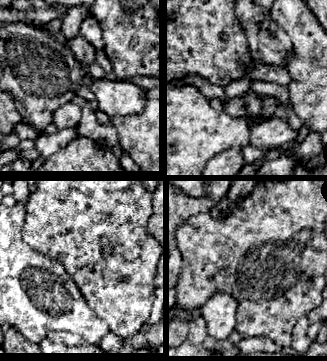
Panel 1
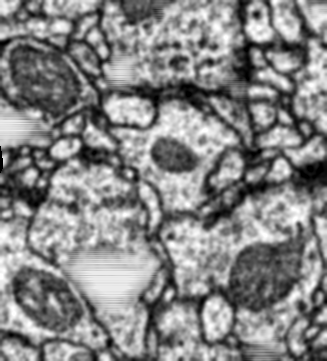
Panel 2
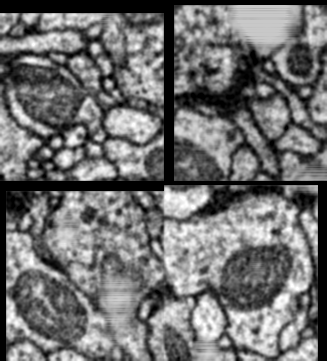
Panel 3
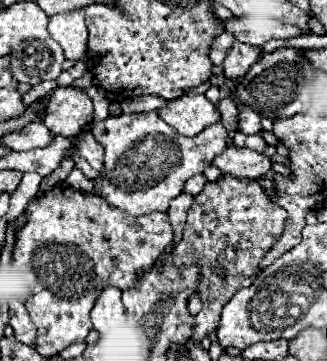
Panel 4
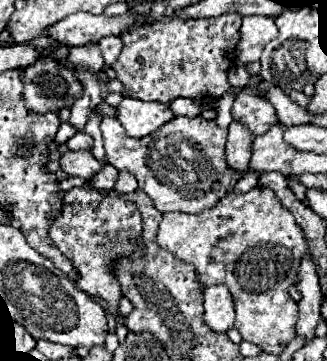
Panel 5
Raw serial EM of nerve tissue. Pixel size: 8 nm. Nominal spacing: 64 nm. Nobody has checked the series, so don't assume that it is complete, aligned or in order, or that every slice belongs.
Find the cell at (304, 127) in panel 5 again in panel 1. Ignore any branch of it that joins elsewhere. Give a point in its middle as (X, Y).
(272, 133)

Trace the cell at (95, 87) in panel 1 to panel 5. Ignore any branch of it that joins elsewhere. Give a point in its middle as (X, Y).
(139, 118)

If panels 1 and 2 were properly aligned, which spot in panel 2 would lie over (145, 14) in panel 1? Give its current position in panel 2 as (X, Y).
(150, 24)

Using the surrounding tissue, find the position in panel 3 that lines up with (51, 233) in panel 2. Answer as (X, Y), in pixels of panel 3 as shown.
(57, 243)

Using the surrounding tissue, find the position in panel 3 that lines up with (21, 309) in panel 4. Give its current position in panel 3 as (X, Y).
(296, 313)

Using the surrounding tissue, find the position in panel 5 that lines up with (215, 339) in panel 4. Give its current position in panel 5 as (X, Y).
(111, 339)

